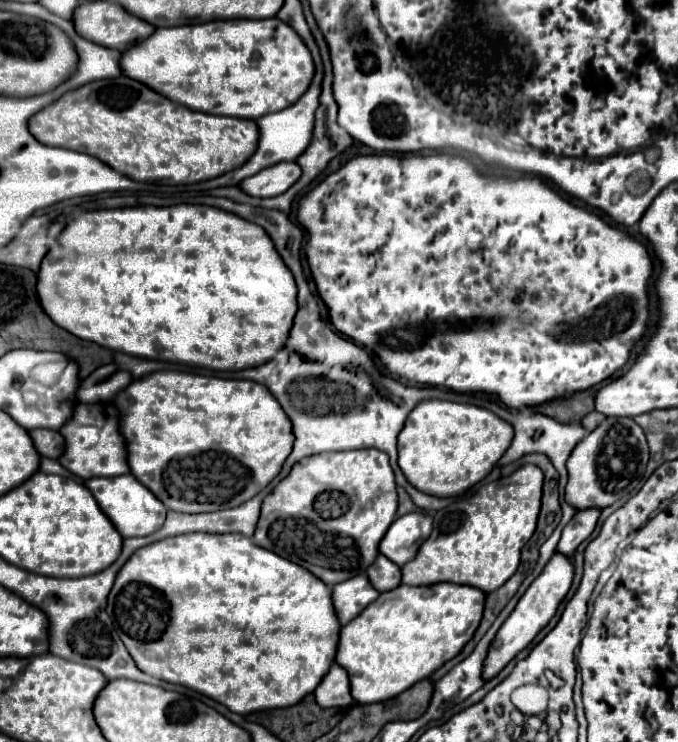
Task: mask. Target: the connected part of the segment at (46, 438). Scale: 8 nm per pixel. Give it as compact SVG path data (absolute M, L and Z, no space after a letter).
M28 431L28 435L32 437L32 443L36 447L36 451L42 455L42 457L52 457L52 459L58 459L64 451L64 439L58 431Z

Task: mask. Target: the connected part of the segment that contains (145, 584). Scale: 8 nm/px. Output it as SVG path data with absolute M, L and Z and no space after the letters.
M186 533L140 547L118 571L106 611L144 673L194 689L238 715L300 703L334 663L340 631L330 589L320 579L238 533Z

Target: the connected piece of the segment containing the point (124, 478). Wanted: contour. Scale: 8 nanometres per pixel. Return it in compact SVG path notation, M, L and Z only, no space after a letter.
M118 475L112 479L86 479L84 487L90 489L92 497L100 505L100 509L108 515L122 537L144 537L158 531L166 519L168 509L148 491L134 475Z

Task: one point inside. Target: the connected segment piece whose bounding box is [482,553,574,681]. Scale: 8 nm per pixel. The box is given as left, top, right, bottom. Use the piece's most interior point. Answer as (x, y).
(537, 606)

